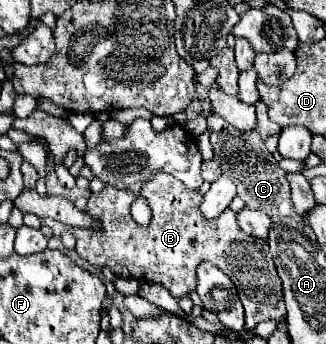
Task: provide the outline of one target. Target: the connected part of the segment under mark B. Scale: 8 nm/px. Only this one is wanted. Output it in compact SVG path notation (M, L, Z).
M156 174L150 182L146 182L146 186L142 186L140 194L152 208L152 220L146 228L138 226L130 216L130 204L136 196L114 186L104 186L102 192L90 194L86 204L84 212L94 220L98 218L102 224L100 228L66 226L50 218L42 218L42 224L48 226L54 236L70 230L76 238L76 252L96 268L108 266L116 276L162 284L174 298L192 292L198 282L196 268L202 262L212 262L234 282L246 310L246 328L254 328L266 320L282 320L286 316L282 282L276 272L268 242L242 232L238 228L236 212L228 208L216 220L206 220L200 214L202 194L198 190L186 188L170 174Z

